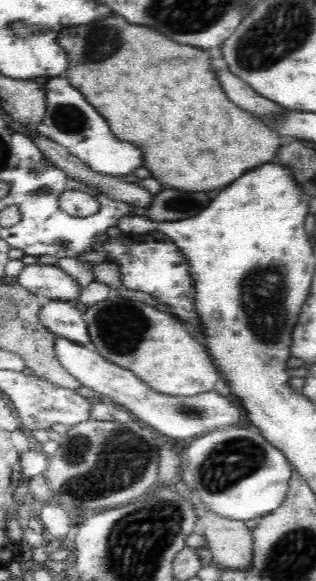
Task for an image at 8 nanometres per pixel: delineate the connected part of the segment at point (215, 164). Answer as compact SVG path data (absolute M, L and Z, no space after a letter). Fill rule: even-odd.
M120 16L100 18L100 20L94 20L94 22L86 24L86 26L62 27L62 30L59 30L57 34L57 43L67 52L67 59L69 60L69 64L62 76L66 77L68 82L76 88L76 90L79 90L83 95L86 94L86 101L94 106L94 109L98 110L98 113L102 114L102 116L110 122L110 126L114 126L114 134L122 134L122 138L138 138L138 142L142 142L142 146L146 146L146 158L150 158L150 166L146 166L146 168L148 168L148 170L152 172L152 176L154 176L158 182L162 182L166 188L188 190L188 192L210 192L210 190L216 190L216 188L220 188L220 186L232 184L236 178L240 178L240 176L244 174L244 170L252 170L252 168L256 168L256 166L260 166L260 164L264 165L275 160L276 154L281 148L280 136L259 117L254 118L252 114L248 114L248 112L236 108L236 104L232 104L232 102L226 98L226 94L224 94L224 90L222 90L222 86L220 86L216 74L214 74L214 68L212 68L210 58L206 56L206 52L200 52L200 50L194 48L194 46L184 46L184 43L174 41L174 39L170 39L170 37L166 38L166 36L162 36L160 32L156 32L156 30L152 30L152 28L148 28L148 26L134 26L134 24L128 24L128 22L126 22L124 18L120 18ZM164 56L166 56L166 58L178 58L178 56L182 56L182 58L194 58L194 64L164 64ZM110 70L120 70L120 72L128 72L128 74L134 72L134 74L136 74L136 80L130 80L132 76L128 76L122 84L120 84L120 80L114 80L114 82L112 82L112 80L106 78L106 74L108 74Z

